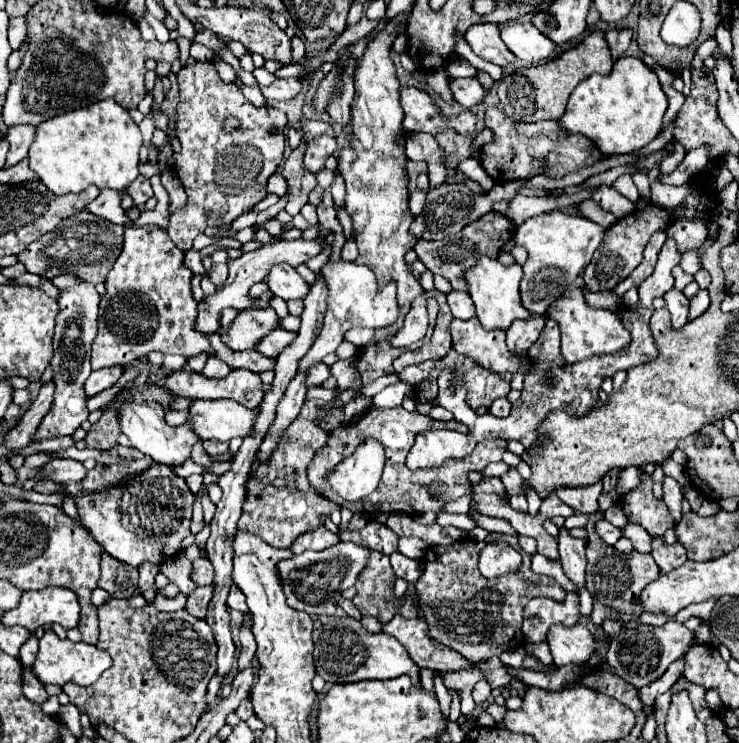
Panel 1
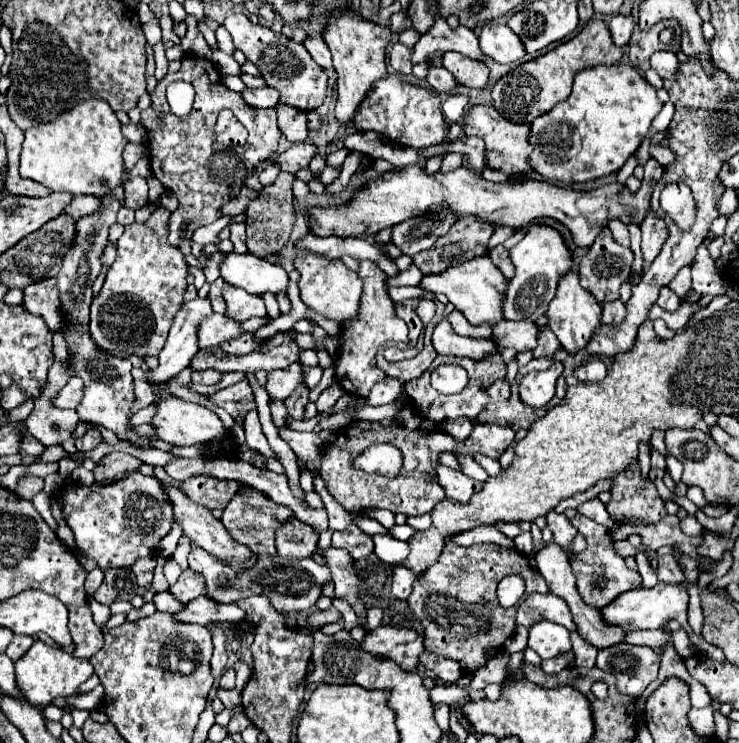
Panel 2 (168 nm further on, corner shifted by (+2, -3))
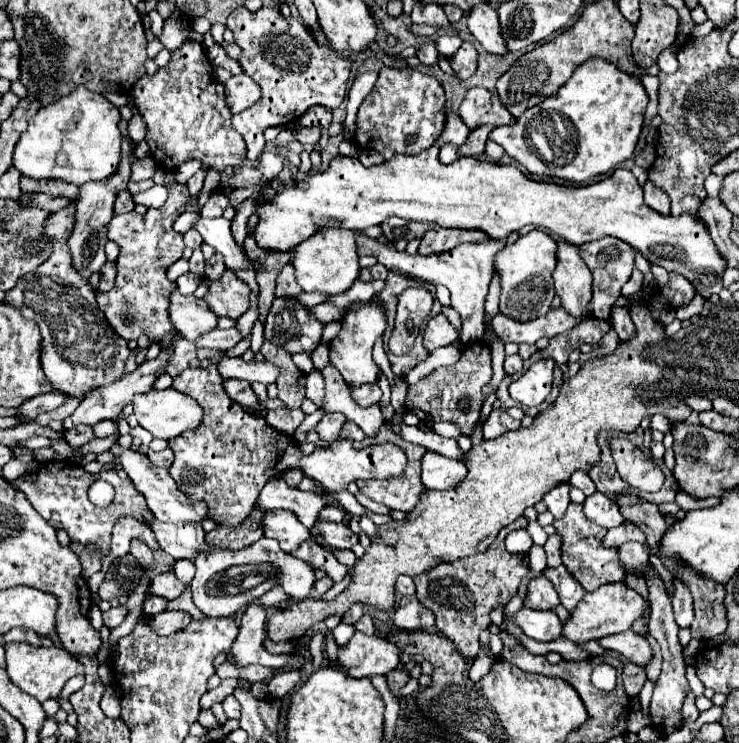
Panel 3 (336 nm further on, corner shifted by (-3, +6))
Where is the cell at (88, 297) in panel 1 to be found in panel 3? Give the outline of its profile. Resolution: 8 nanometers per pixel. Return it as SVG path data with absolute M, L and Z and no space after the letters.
M123 142L123 160L119 164L119 172L115 172L115 176L111 176L107 180L87 182L81 186L81 194L79 194L79 202L77 202L77 214L75 214L75 226L71 230L67 246L71 250L73 268L83 280L89 280L107 262L107 254L105 254L105 242L109 240L107 238L107 226L109 226L111 218L115 216L113 206L115 206L117 192L127 190L129 178L131 178L131 156L129 156L129 144Z

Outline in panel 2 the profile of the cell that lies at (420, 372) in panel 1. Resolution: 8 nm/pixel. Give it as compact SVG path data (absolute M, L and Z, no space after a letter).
M386 377L378 385L374 385L374 389L366 397L366 403L372 405L372 407L386 405L386 403L390 403L400 393L400 389L402 389L402 383L400 381L394 381L392 377Z

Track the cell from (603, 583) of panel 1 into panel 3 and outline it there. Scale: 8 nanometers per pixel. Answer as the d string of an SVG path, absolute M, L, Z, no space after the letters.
M569 504L567 516L563 516L563 520L555 520L553 526L557 528L557 534L563 534L563 548L561 548L563 554L561 554L561 558L563 558L565 568L577 578L577 582L587 592L597 590L601 584L623 582L625 580L627 572L625 572L625 566L619 560L619 550L603 546L603 538L607 534L607 528L597 526L591 520L587 520L581 504Z

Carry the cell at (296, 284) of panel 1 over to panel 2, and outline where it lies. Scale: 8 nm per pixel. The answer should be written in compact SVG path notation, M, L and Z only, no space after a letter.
M230 239L216 243L216 247L224 255L224 261L220 263L220 277L226 283L242 287L252 295L286 291L288 275L282 267L248 253L236 253Z

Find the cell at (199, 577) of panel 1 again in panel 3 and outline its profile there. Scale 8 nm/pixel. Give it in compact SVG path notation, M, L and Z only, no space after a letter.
M165 572L165 574L157 574L153 578L153 594L155 596L163 596L167 600L175 600L177 596L181 596L187 590L187 584L183 584L175 572Z

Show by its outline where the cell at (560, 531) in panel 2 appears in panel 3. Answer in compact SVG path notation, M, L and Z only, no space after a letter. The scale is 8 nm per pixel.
M569 482L567 484L561 484L559 488L553 488L551 492L547 492L547 496L543 498L543 502L547 504L549 512L555 516L555 520L563 518L565 512L567 512L567 506L569 506Z

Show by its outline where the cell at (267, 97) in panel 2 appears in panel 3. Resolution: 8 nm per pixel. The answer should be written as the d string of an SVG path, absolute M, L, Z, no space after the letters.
M247 74L233 76L231 80L225 82L225 88L227 88L227 102L233 114L251 108L251 104L257 104L261 98L259 84Z

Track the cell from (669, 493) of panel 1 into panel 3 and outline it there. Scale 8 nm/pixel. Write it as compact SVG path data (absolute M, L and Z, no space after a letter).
M677 492L677 500L675 500L683 510L695 510L695 508L705 508L705 506L715 506L719 504L719 498L707 498L707 500L695 500L685 492Z

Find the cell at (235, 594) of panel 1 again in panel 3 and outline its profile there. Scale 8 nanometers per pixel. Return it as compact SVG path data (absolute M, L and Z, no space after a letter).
M165 610L161 614L155 614L151 618L151 624L155 628L155 632L159 632L161 636L169 636L175 634L177 630L185 628L191 622L191 614L185 610Z

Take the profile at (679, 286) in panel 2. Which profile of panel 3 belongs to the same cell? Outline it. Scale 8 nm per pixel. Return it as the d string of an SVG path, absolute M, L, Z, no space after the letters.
M671 272L669 276L671 276L671 284L667 288L661 288L661 294L665 294L671 300L673 308L689 304L691 298L695 296L693 284L685 276L679 276L677 272Z

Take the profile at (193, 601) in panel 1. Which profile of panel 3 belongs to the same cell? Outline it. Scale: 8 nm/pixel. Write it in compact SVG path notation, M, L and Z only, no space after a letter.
M151 596L149 600L145 600L143 604L143 614L149 614L149 616L155 616L159 612L163 612L167 608L169 600L163 598L163 596Z

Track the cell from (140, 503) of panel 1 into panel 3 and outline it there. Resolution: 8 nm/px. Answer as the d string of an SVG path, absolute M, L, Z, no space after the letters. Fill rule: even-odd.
M51 460L45 462L39 470L39 476L31 476L31 478L17 478L13 480L15 488L19 488L27 500L33 504L33 508L49 522L53 524L53 528L65 528L71 536L71 550L75 554L79 554L79 560L83 564L83 578L91 578L95 572L101 570L101 560L93 558L85 552L85 544L97 544L101 546L103 554L109 554L111 550L111 528L115 526L115 522L123 516L133 516L135 520L149 524L151 520L155 520L153 512L149 510L145 496L139 494L139 490L131 484L131 478L121 480L115 470L103 470L101 474L93 476L87 470L83 470L83 466L69 462L69 460ZM93 480L107 480L113 484L115 488L115 498L107 508L95 508L89 498L87 498L87 488Z

